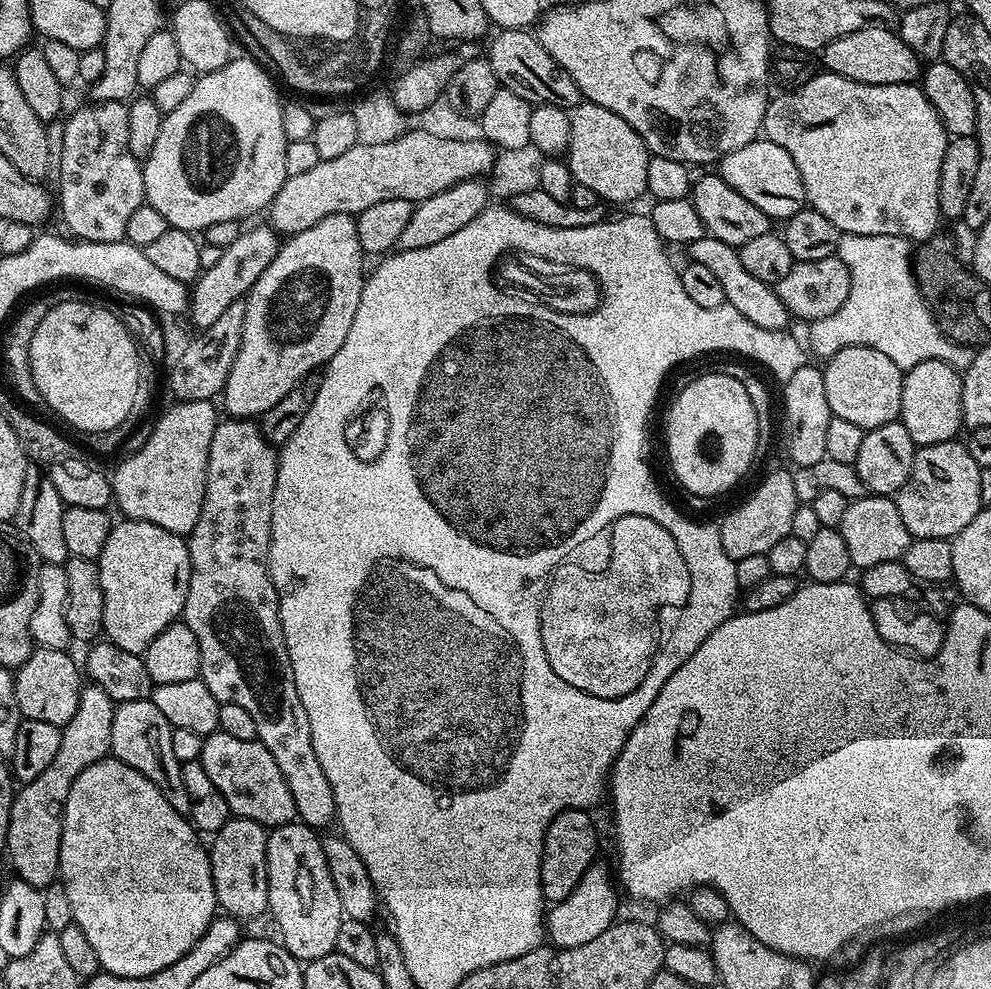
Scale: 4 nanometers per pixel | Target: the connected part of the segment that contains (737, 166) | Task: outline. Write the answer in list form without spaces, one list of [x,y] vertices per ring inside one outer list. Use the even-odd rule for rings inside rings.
[[[757,138],[738,150],[730,150],[730,154],[718,161],[718,175],[727,184],[734,186],[734,190],[738,190],[742,198],[754,202],[754,206],[758,206],[758,210],[762,210],[762,214],[766,214],[773,221],[789,220],[806,206],[802,174],[798,174],[794,158],[790,158],[790,154],[782,150],[782,146],[766,138]]]

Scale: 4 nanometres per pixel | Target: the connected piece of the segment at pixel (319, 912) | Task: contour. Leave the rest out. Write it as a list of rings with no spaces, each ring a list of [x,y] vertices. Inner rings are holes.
[[[283,824],[268,832],[268,912],[276,919],[279,943],[301,962],[317,960],[336,951],[338,926],[345,914],[334,890],[334,878],[326,866],[321,837],[308,825]],[[317,836],[317,837],[316,837]]]

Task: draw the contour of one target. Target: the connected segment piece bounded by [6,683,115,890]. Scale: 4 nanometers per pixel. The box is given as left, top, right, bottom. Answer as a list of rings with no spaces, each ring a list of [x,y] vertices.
[[[97,684],[81,687],[79,706],[61,731],[59,748],[54,761],[38,778],[27,781],[12,801],[8,820],[6,850],[10,852],[17,877],[38,889],[53,883],[59,875],[61,830],[66,798],[74,778],[94,762],[105,759],[110,746],[110,724],[114,702]]]

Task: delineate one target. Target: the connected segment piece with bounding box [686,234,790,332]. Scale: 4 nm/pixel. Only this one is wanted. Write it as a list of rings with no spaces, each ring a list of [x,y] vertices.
[[[705,234],[702,238],[698,238],[698,242],[687,245],[686,252],[692,255],[689,257],[695,263],[707,266],[718,277],[726,303],[734,306],[743,317],[764,330],[783,332],[789,327],[790,313],[786,310],[786,306],[782,306],[782,300],[778,298],[775,287],[762,282],[762,278],[754,278],[754,274],[750,274],[746,266],[742,266],[742,258],[737,249],[730,247],[726,242],[718,242],[718,238]]]

